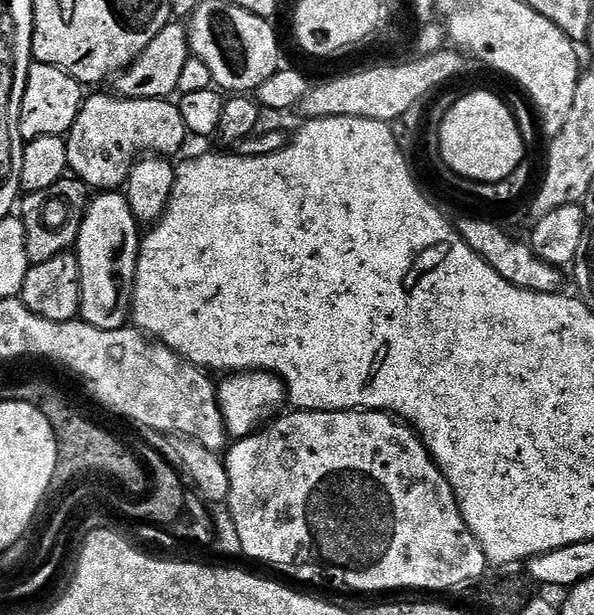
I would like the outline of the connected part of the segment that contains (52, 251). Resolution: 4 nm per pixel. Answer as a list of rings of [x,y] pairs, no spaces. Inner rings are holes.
[[[75,178],[59,180],[48,188],[46,195],[30,192],[19,201],[18,215],[26,226],[26,254],[29,265],[50,262],[50,258],[75,249],[76,239],[84,221],[84,212],[89,203],[90,196],[85,184]]]

